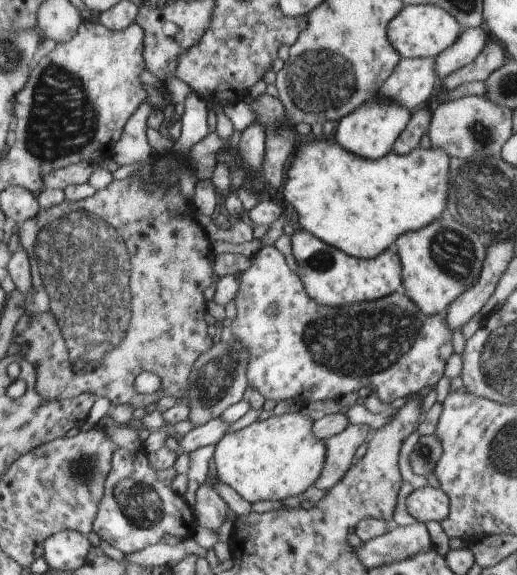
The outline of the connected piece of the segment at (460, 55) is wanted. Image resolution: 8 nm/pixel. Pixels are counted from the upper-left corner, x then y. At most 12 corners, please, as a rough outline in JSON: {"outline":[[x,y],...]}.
{"outline":[[479,26],[463,30],[436,57],[442,79],[474,61],[488,39]]}

